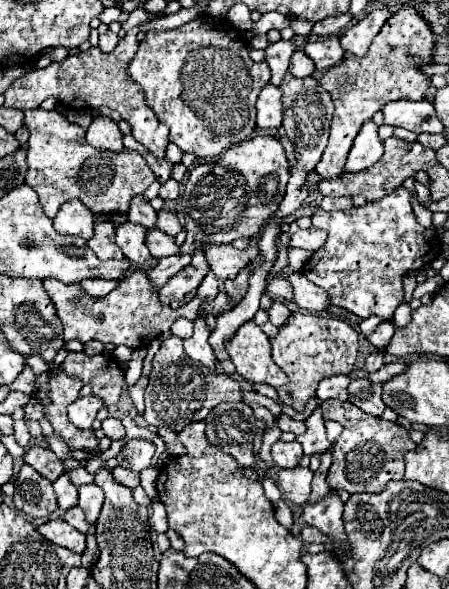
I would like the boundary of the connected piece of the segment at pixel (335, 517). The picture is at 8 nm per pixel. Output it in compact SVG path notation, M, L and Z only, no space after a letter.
M330 492L322 502L318 504L304 504L304 522L318 528L322 534L330 538L330 544L310 544L308 552L344 552L348 538L344 534L344 520L342 520L344 504L338 498L338 494Z

